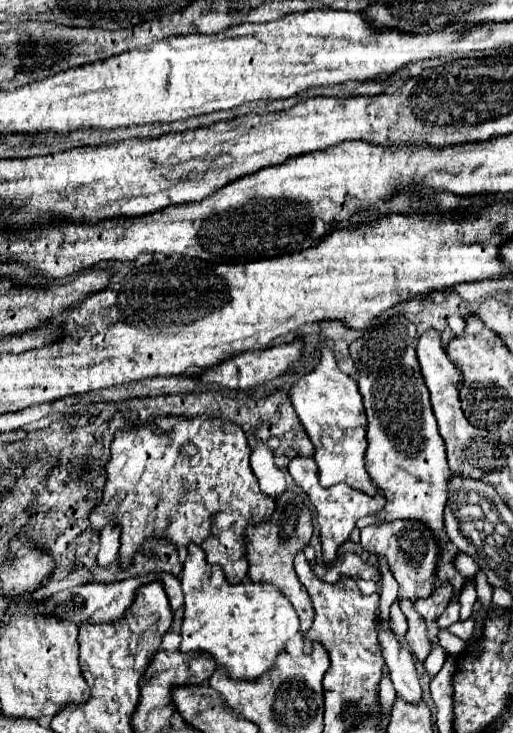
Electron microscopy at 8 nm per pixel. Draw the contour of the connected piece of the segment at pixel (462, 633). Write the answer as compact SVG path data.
M466 620L466 622L456 622L456 624L452 624L452 626L448 628L448 632L456 634L456 636L462 638L462 640L468 640L468 638L470 638L470 632L472 632L472 624L470 624L470 620Z

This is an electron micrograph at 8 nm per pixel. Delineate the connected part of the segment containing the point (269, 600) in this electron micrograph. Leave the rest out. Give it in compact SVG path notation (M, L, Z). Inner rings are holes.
M190 544L184 568L180 572L184 590L184 622L182 622L182 652L202 650L218 660L228 676L236 680L254 680L274 666L278 652L286 642L300 632L300 620L290 600L278 592L278 586L268 582L238 582L230 584L220 572L220 566L206 562L200 546Z

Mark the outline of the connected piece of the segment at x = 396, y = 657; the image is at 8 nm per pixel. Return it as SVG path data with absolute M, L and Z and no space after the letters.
M380 614L376 618L376 626L378 626L378 640L380 640L380 648L382 648L382 658L386 660L386 666L390 670L390 678L394 682L398 696L402 696L410 704L416 704L422 696L422 690L418 684L412 652L408 648L404 648L392 632L382 628Z

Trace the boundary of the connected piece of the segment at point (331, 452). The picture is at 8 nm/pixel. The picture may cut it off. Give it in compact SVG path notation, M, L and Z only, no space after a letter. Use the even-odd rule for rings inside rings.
M324 340L320 346L320 362L318 366L304 374L298 382L294 382L288 390L288 398L292 408L296 410L304 430L308 432L314 444L314 460L318 466L318 478L324 488L334 484L348 484L364 494L376 494L376 484L370 474L364 470L364 454L366 454L366 414L362 396L358 392L356 382L338 370L332 340Z

